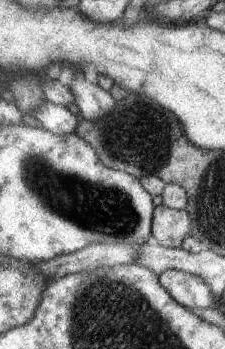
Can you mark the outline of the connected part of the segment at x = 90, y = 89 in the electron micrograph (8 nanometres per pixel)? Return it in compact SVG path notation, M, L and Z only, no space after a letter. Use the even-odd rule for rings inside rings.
M84 72L73 74L70 90L76 98L79 112L86 120L106 116L116 106L116 100L114 100L114 96L110 94L110 91L106 92L102 86L88 82Z

